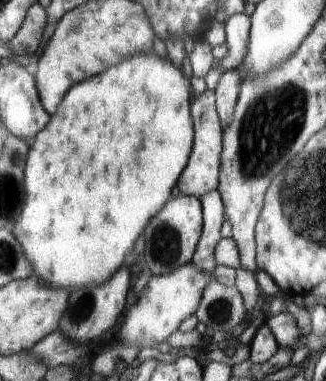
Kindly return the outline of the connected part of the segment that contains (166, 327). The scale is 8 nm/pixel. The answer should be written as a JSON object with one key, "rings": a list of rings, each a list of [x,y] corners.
{"rings":[[[193,263],[179,267],[168,275],[151,275],[137,303],[126,315],[120,329],[120,343],[124,346],[136,346],[141,350],[145,347],[158,348],[168,335],[172,335],[180,327],[182,321],[197,313],[204,297],[205,287],[212,279],[212,274],[208,276]]]}

